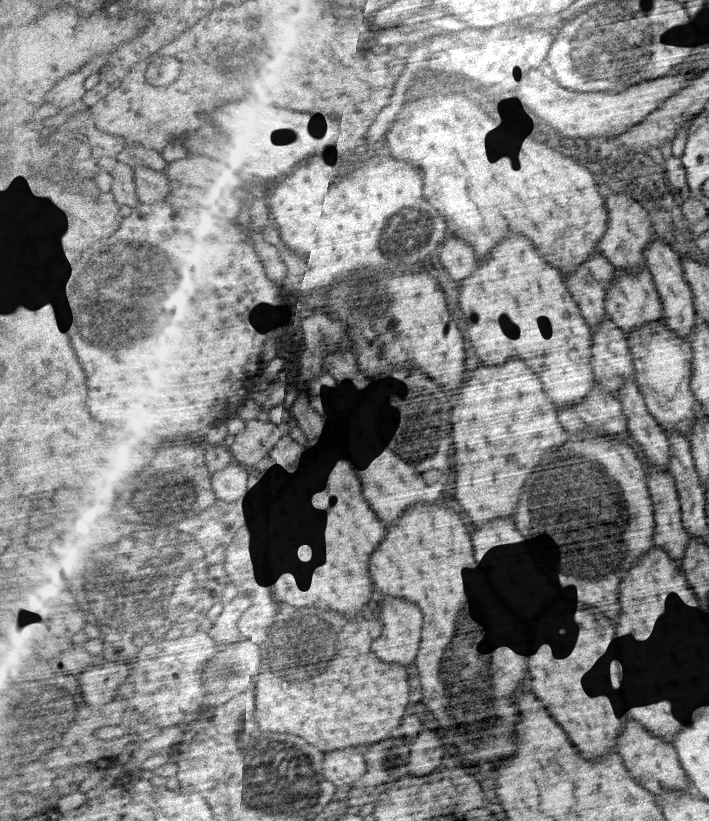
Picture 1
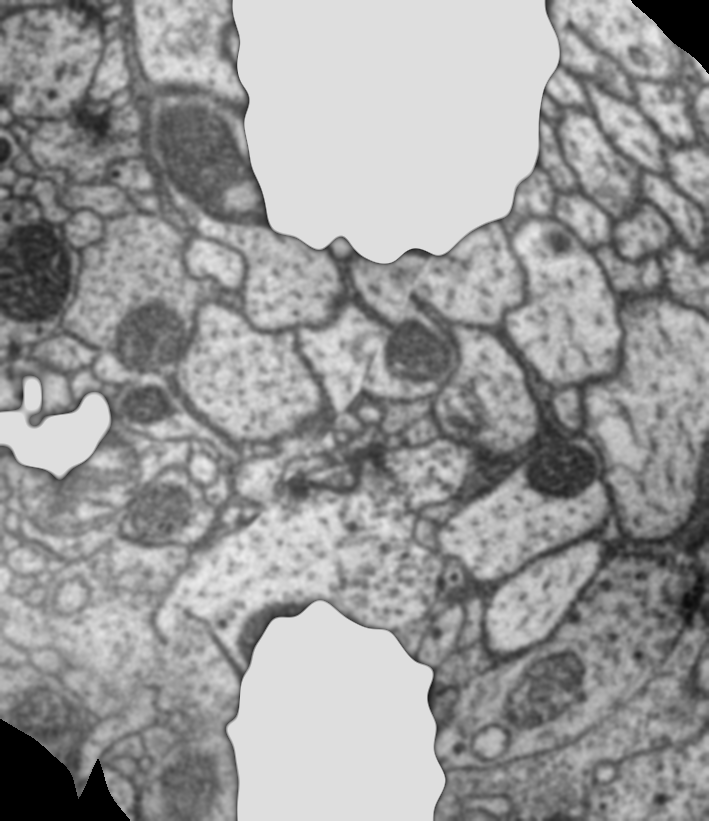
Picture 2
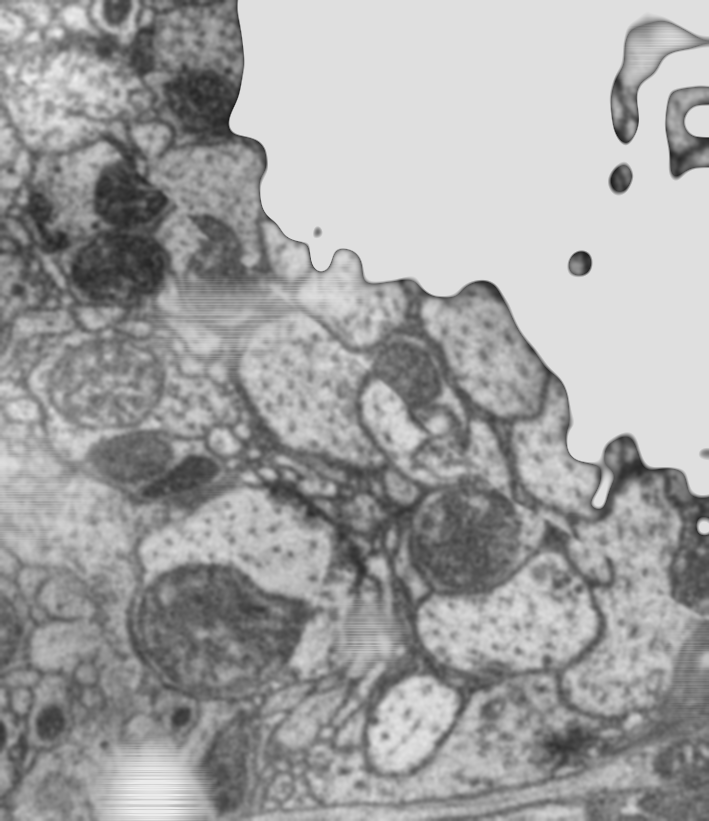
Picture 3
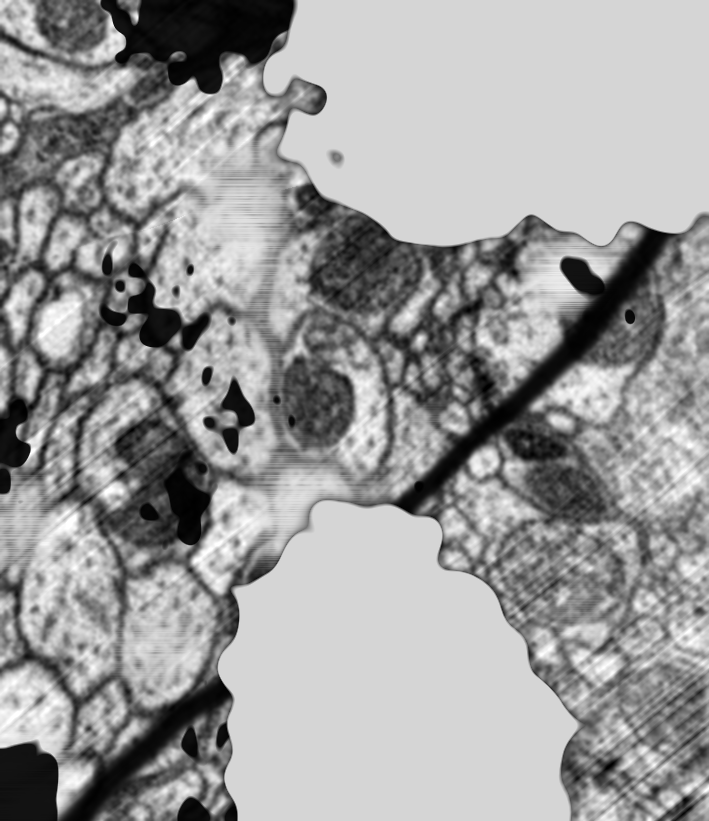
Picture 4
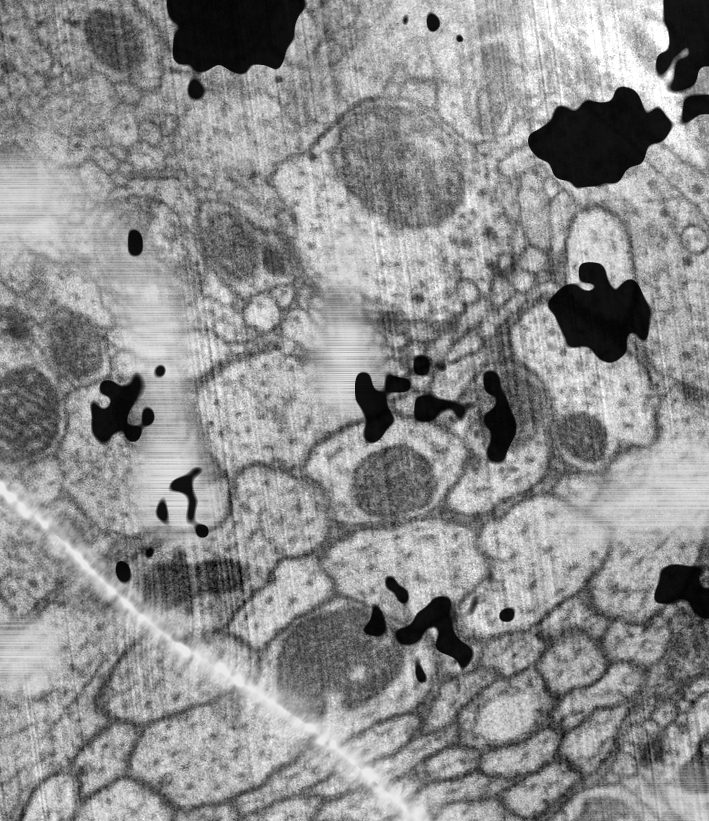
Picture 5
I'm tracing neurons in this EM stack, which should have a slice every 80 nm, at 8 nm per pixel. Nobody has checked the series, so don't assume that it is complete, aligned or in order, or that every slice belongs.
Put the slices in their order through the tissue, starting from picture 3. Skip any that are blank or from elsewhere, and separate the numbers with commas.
3, 4, 5, 1, 2

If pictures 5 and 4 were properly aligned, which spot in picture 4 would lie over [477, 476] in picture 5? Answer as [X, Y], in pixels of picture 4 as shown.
[301, 315]

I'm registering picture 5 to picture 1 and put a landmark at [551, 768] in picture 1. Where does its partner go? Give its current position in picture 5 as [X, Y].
[65, 671]

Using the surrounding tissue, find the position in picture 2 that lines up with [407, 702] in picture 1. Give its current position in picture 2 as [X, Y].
[173, 219]

